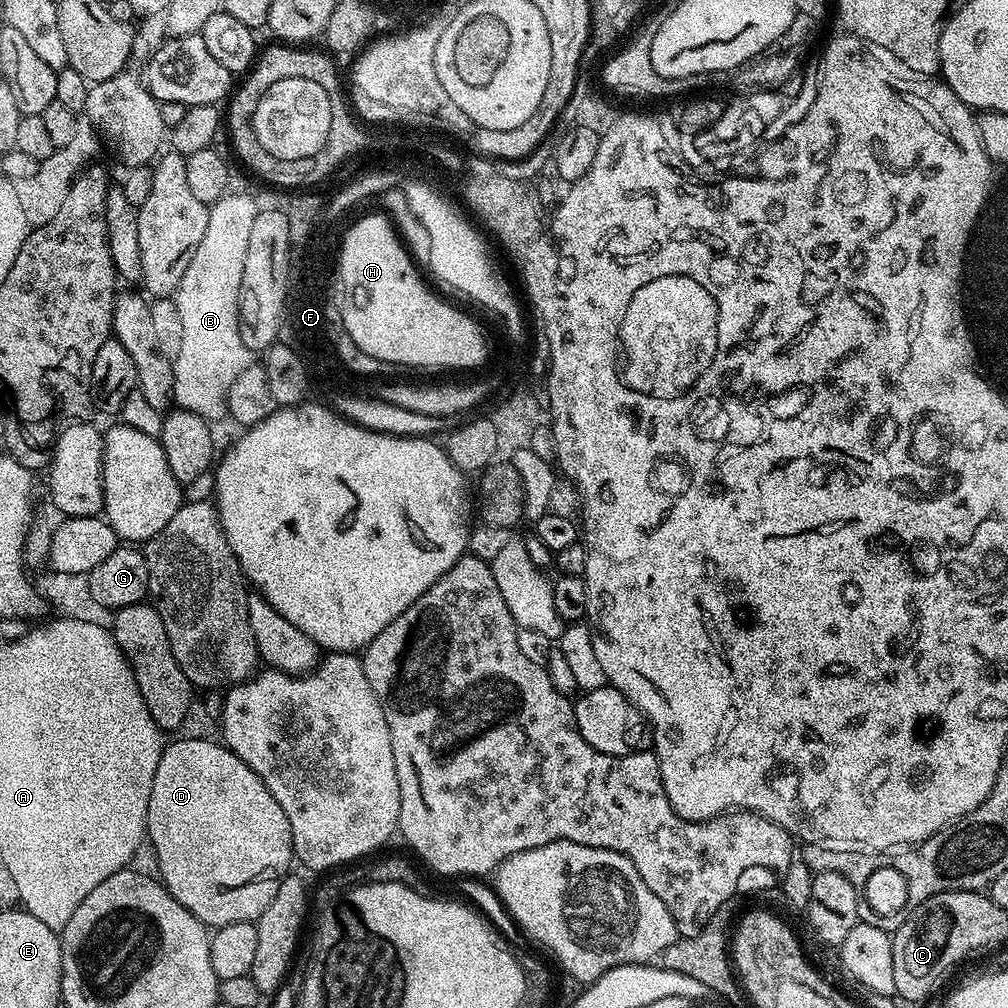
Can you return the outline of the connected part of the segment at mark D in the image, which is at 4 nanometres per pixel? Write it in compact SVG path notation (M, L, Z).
M181 739L174 741L173 744L171 741L165 747L158 762L158 770L154 770L154 786L150 790L146 836L150 844L152 840L152 848L156 851L156 864L160 867L159 879L169 894L182 906L186 906L186 910L190 910L190 914L198 917L209 929L215 930L234 922L255 922L260 919L266 906L270 906L274 894L278 894L278 886L284 877L289 875L291 868L288 867L294 864L290 822L282 806L278 806L274 794L270 794L270 790L262 782L262 778L258 778L258 774L254 774L254 770L250 770L250 766L246 766L246 762L242 762L242 758L238 758L227 746L215 740Z

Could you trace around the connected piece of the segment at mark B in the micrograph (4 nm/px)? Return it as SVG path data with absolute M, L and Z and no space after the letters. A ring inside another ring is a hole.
M225 194L208 210L206 234L193 250L190 266L176 288L176 316L180 319L180 345L172 360L172 373L176 381L172 387L172 399L177 409L186 409L200 415L207 422L225 419L228 416L228 391L234 386L234 378L254 362L254 354L240 337L240 283L242 266L246 266L246 242L250 242L250 226L258 205L248 196Z

